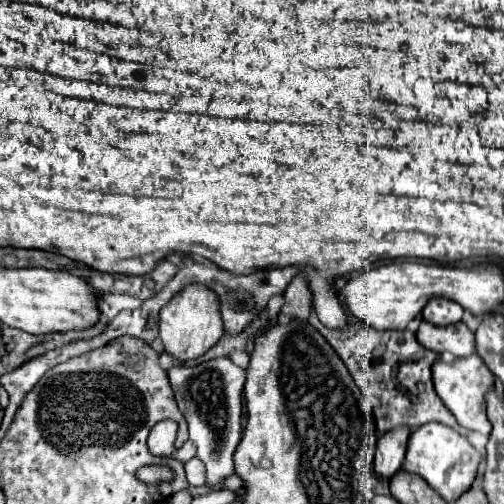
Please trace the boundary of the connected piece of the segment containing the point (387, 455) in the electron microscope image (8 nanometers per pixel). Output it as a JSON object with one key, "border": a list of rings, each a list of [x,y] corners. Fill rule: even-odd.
{"border":[[[395,426],[387,434],[383,434],[377,442],[377,454],[375,454],[375,474],[377,478],[389,480],[403,464],[407,440],[411,436],[411,426]]]}

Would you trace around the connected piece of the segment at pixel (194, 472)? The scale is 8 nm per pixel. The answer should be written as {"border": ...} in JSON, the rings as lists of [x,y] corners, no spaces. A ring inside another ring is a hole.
{"border":[[[191,458],[189,462],[185,462],[185,472],[187,472],[187,480],[191,486],[205,484],[205,466],[199,458]]]}

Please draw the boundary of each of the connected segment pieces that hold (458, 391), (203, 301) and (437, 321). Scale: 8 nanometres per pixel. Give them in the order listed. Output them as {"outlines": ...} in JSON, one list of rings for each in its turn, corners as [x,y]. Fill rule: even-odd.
{"outlines":[[[[477,354],[467,356],[467,358],[457,358],[451,364],[447,364],[443,360],[435,362],[433,384],[435,384],[435,390],[437,390],[439,398],[443,400],[443,404],[453,412],[453,416],[457,418],[457,422],[463,428],[477,430],[483,434],[491,432],[491,424],[485,414],[485,394],[493,388],[495,376],[491,374],[491,370],[485,366],[485,362]]],[[[191,286],[191,290],[183,290],[183,294],[175,296],[175,302],[169,302],[159,314],[159,338],[163,344],[163,352],[167,352],[179,364],[203,356],[219,342],[221,336],[223,336],[223,322],[219,320],[219,306],[215,306],[215,294],[207,294],[205,286]]],[[[433,298],[421,312],[423,320],[425,322],[431,322],[435,326],[449,326],[449,324],[455,324],[461,320],[463,316],[463,308],[451,300],[445,300],[445,298]]]]}

